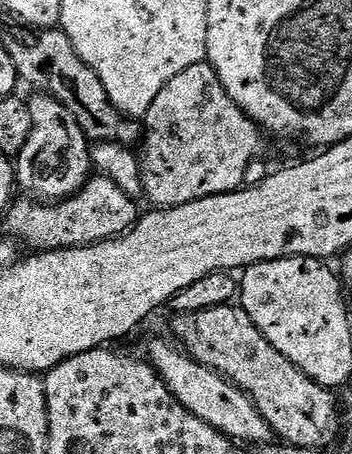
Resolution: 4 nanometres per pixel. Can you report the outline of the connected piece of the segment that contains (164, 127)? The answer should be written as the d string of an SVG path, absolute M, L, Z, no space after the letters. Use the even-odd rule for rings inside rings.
M204 61L189 65L185 73L177 73L177 77L173 77L173 81L169 81L169 85L157 93L157 101L153 101L147 110L145 134L141 139L143 151L139 155L143 195L151 202L152 208L166 209L240 190L245 169L249 169L253 160L260 158L263 139L265 135L259 124L231 100L210 63Z

